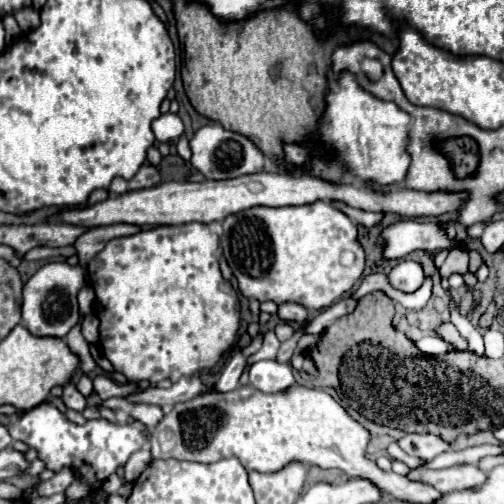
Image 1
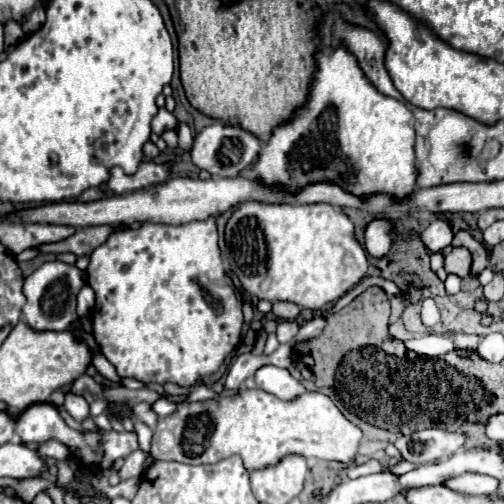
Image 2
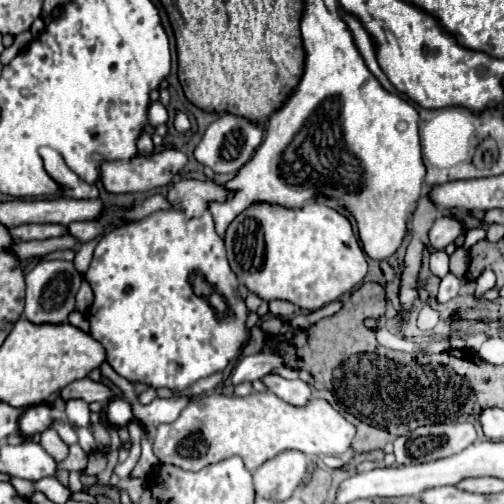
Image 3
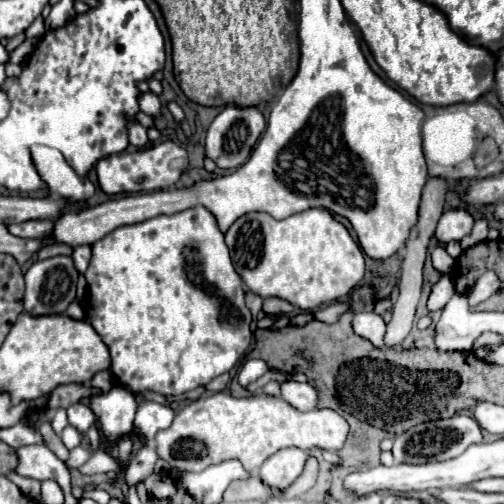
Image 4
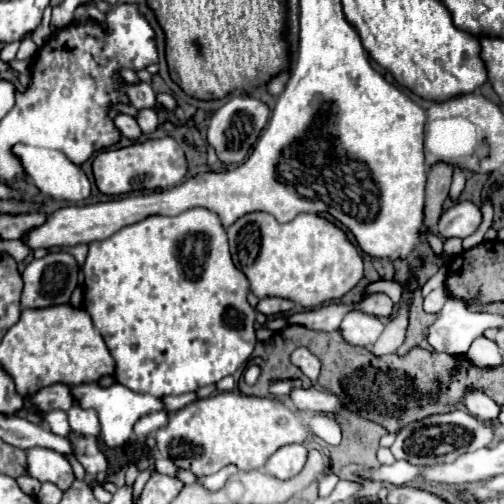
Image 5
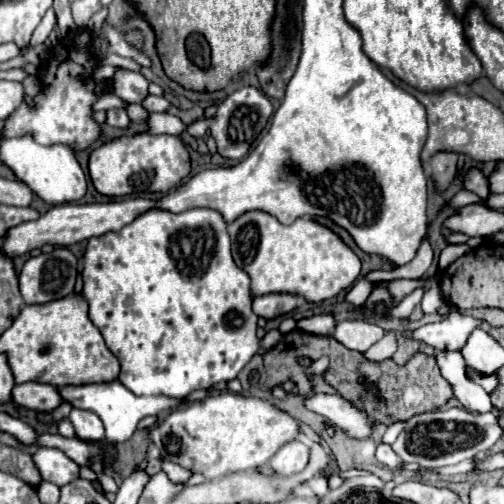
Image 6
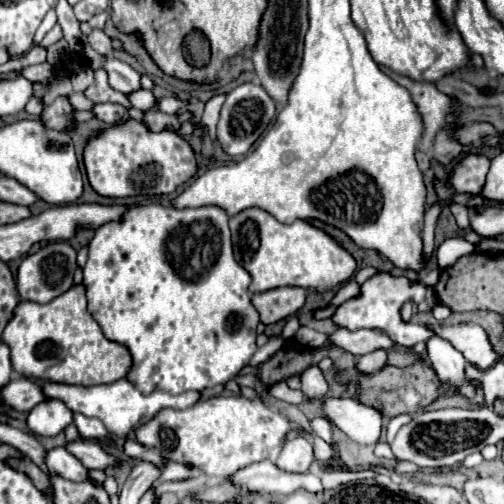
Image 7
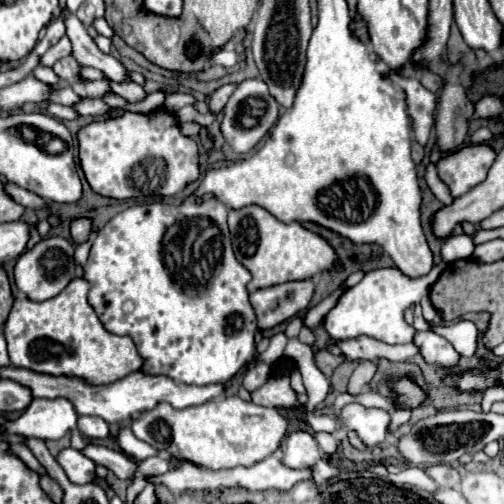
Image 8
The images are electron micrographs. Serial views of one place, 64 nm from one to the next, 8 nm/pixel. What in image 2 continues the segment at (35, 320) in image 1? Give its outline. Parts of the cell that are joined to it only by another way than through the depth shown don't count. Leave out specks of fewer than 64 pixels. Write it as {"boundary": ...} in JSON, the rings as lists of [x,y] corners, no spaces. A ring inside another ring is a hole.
{"boundary":[[[60,260],[44,262],[38,270],[34,270],[24,280],[24,296],[26,296],[26,304],[22,308],[24,322],[36,332],[44,332],[44,330],[62,332],[62,330],[68,330],[78,320],[76,294],[80,292],[80,288],[84,284],[86,284],[86,280],[84,280],[84,272],[80,268],[64,264]]]}

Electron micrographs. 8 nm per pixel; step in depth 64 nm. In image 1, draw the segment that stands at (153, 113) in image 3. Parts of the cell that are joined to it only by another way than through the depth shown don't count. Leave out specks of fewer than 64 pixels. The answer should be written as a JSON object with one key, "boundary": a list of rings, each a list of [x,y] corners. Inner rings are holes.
{"boundary":[[[162,114],[158,120],[152,122],[152,130],[158,142],[178,142],[180,136],[184,134],[184,124],[180,116],[176,114]]]}

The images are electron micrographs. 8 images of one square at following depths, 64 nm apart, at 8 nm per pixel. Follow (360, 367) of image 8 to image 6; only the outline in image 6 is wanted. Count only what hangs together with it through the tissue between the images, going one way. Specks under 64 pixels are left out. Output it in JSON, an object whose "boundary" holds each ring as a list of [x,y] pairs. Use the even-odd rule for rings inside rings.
{"boundary":[[[388,330],[374,346],[370,346],[366,350],[366,358],[372,362],[382,362],[386,358],[390,358],[398,348],[398,336],[394,330]]]}

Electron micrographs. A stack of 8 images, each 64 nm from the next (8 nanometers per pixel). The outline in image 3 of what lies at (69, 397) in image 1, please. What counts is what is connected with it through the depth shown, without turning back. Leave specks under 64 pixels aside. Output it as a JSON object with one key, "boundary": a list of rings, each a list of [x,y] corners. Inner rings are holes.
{"boundary":[[[72,398],[66,402],[66,416],[68,422],[74,426],[88,426],[90,424],[90,406],[84,400]]]}

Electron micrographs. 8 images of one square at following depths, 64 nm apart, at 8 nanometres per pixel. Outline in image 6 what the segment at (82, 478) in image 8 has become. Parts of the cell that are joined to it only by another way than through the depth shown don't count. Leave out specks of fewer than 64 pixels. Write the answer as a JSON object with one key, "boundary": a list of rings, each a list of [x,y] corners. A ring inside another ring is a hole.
{"boundary":[[[38,448],[32,454],[32,460],[40,472],[40,478],[54,482],[56,486],[64,486],[66,482],[78,478],[78,464],[56,448]]]}

